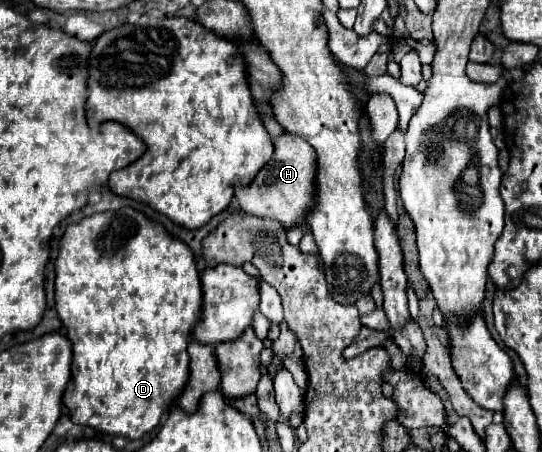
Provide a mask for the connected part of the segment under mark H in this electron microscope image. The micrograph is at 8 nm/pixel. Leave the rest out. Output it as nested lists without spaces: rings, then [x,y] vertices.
[[[285,132],[273,144],[275,144],[273,160],[257,174],[257,178],[247,188],[239,188],[235,192],[235,198],[237,198],[237,202],[245,214],[251,214],[257,218],[273,218],[285,230],[289,230],[291,226],[299,226],[299,224],[307,226],[307,216],[313,210],[313,206],[317,204],[317,154],[305,140],[301,140],[289,132]]]

